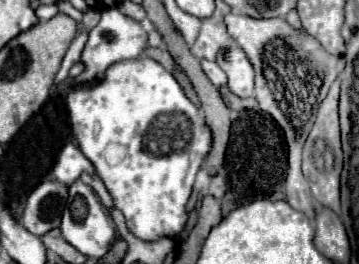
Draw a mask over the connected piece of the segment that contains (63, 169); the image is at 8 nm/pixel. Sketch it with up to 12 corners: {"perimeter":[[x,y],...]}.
{"perimeter":[[68,142],[52,168],[52,178],[70,186],[94,174],[92,162]]}

